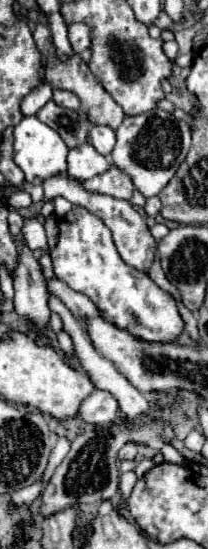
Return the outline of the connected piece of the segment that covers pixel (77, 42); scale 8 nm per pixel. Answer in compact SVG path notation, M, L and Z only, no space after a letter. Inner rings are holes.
M69 24L69 42L77 54L91 46L91 28L87 24Z

